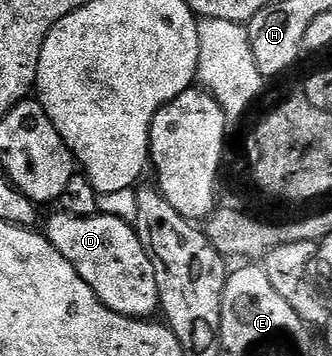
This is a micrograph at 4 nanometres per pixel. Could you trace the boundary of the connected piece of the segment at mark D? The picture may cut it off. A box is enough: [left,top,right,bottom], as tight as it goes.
[44,211,159,319]

